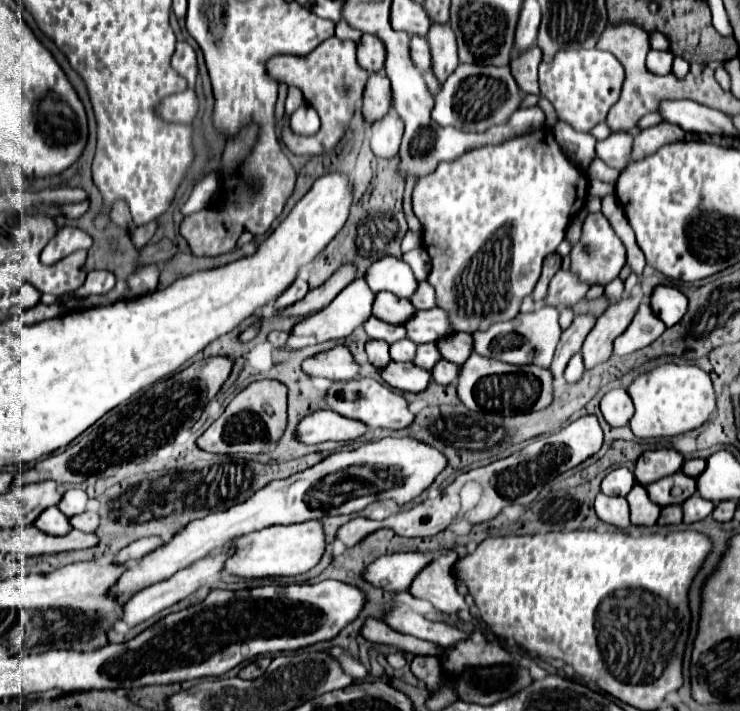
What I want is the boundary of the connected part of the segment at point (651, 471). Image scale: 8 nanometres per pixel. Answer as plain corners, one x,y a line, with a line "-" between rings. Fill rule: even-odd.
660,449
660,451
646,451
636,461
634,479
642,487
646,487
652,481
658,481
662,477
668,477
672,473
678,473
682,469
684,457
674,449

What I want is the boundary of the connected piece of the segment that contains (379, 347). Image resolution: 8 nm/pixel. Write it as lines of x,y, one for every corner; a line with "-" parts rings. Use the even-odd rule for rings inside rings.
368,339
366,341
366,353
368,353
368,361
374,367
386,367
390,363
388,343
384,343
382,339

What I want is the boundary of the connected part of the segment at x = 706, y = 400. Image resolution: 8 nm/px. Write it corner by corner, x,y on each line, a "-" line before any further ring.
666,363
650,373
640,375
630,387
628,395
634,401
636,413
630,421
630,429
638,439
674,437
688,433
704,425
716,409
716,397
710,377
696,365

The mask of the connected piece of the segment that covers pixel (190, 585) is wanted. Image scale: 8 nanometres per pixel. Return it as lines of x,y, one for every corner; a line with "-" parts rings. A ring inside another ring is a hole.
226,547
226,549
222,549
222,551
214,551
214,553
210,553
208,557
192,563
190,567
176,571
176,575
172,575
172,577
168,577
168,579
164,579
164,581
160,581
160,583
154,583
152,587
146,587
144,591
138,591
138,593
126,603
122,621
124,621
128,627
134,627
134,625
138,625
138,623
154,617
154,615
160,613
162,609
172,607
174,603
186,599
186,597
192,595
208,577
214,577
214,575
222,573
224,563
226,563
226,559
228,559
232,553
234,553
234,547

